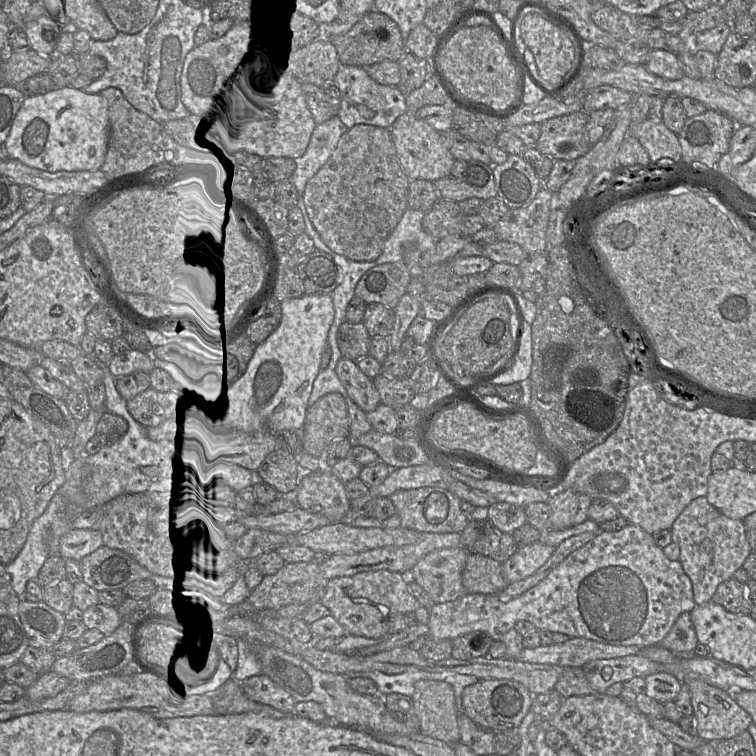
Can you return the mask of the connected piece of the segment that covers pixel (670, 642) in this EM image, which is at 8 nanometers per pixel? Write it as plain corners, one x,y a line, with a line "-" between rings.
689,612
679,615
660,646
670,650
678,657
693,657
698,644
697,635

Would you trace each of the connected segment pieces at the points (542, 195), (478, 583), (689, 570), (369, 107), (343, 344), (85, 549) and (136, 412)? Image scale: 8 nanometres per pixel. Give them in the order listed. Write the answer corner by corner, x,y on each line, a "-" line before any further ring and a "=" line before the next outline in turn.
542,186
526,206
509,208
493,229
498,240
519,244
527,254
546,254
552,192
=
470,553
462,573
467,593
497,594
507,586
502,564
480,553
=
706,496
692,500
676,518
672,527
672,541
680,547
680,562
692,582
697,605
712,600
720,583
733,578
734,572
752,552
747,530
742,520
731,519
711,505
=
341,64
334,78
334,85
341,95
337,116
347,128
357,124
390,128
395,120
407,110
405,95
397,86
377,83
363,67
=
343,321
337,331
337,345
342,357
357,361
368,355
371,337
364,324
=
72,529
61,538
58,555
65,560
80,562
102,546
103,537
99,530
=
153,388
140,393
127,402
133,418
144,428
161,425
170,419
181,419
182,413
193,405
186,393
163,393

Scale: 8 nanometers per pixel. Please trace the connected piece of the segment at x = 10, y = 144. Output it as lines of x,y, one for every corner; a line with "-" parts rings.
66,86
26,97
14,118
3,149
6,157
48,172
96,171
103,166
108,142
106,100
98,93
90,94

